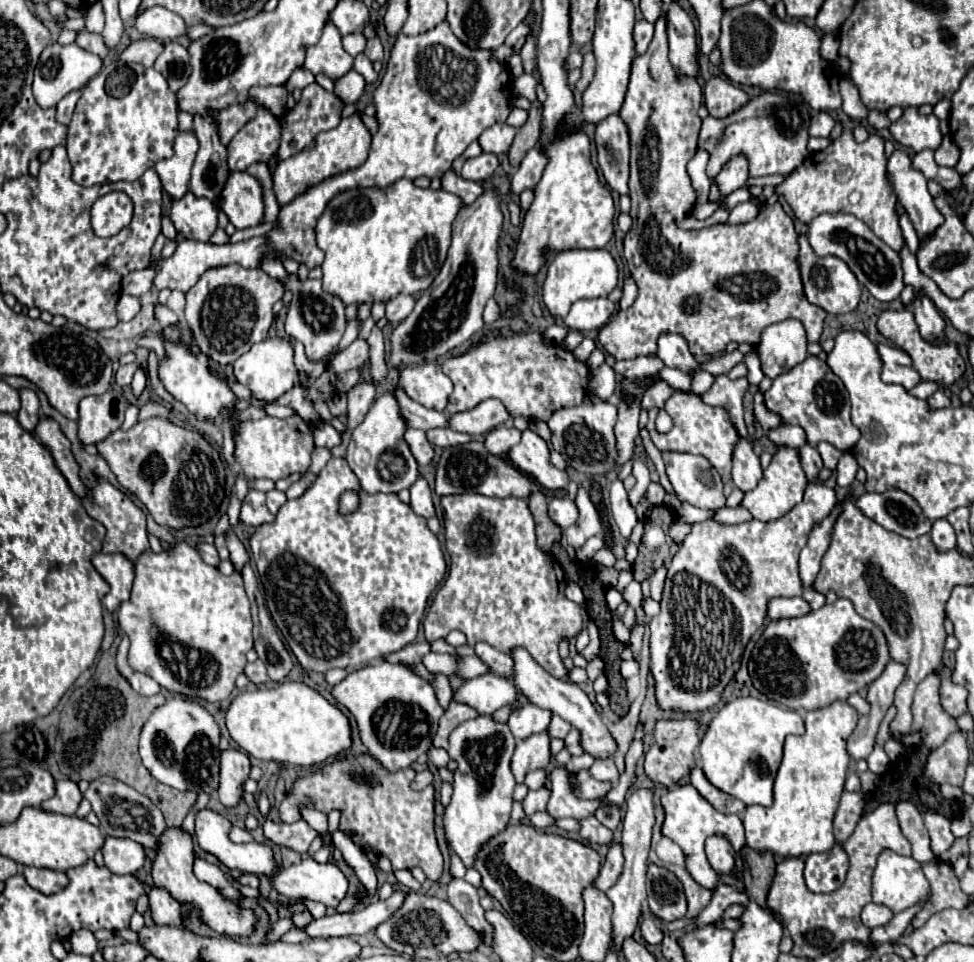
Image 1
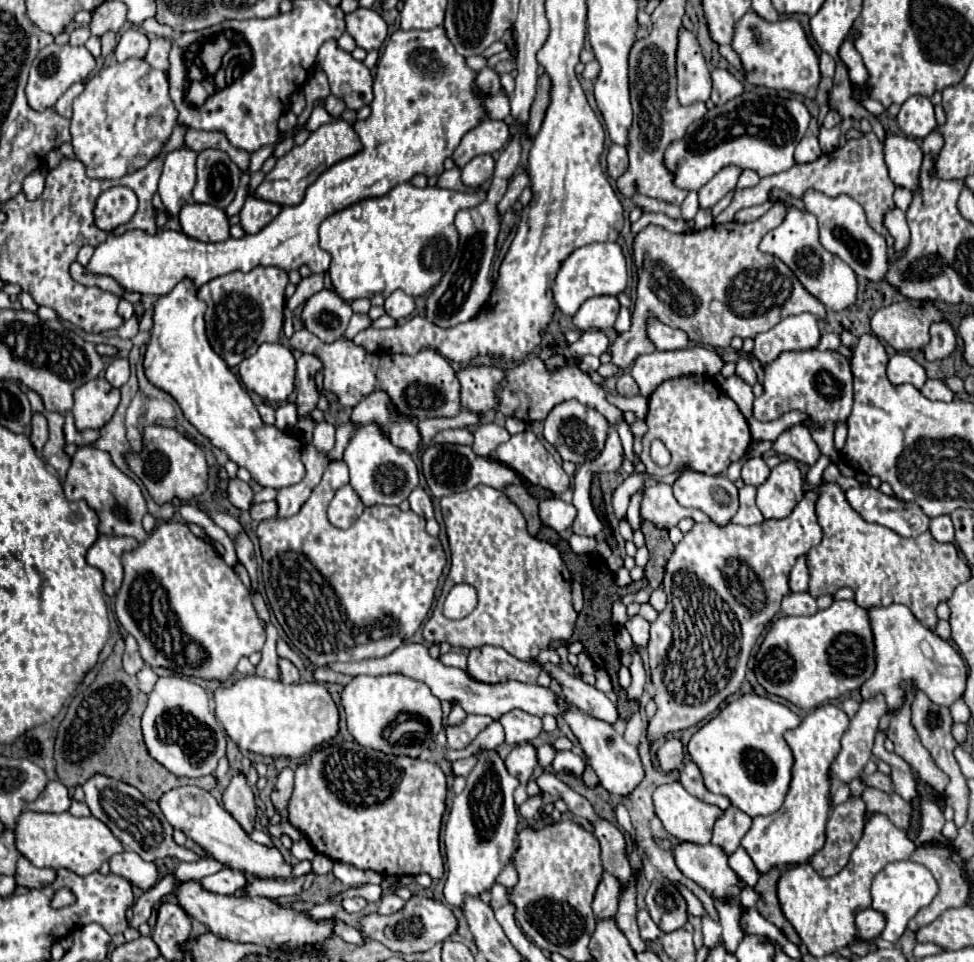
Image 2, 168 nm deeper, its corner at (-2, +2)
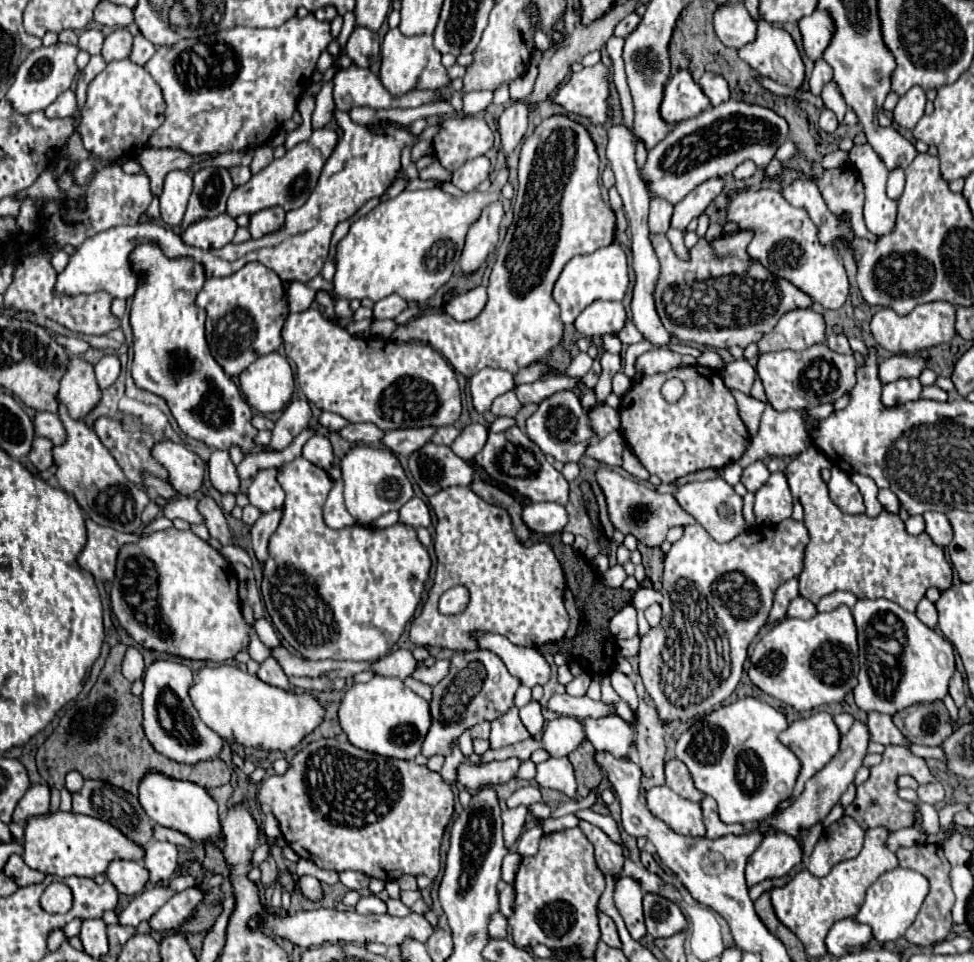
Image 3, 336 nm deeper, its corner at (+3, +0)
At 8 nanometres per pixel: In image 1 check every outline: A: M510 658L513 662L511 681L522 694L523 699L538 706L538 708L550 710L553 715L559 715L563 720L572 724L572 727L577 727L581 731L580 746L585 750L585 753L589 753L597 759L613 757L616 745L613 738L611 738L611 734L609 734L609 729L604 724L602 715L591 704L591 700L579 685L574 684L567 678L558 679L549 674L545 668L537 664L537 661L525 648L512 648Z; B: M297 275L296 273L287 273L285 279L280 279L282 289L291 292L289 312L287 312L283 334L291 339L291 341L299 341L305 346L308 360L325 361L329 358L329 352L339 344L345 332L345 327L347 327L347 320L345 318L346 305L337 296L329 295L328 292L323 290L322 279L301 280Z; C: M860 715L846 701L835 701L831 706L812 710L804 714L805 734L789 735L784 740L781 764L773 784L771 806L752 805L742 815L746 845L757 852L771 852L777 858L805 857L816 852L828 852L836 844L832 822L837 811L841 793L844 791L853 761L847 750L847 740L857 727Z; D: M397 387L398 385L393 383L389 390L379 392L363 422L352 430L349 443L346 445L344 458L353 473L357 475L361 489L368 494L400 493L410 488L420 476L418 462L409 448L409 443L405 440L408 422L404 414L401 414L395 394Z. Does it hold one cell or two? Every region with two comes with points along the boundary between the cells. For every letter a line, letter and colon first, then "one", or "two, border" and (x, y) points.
A: one
B: one
C: one
D: one

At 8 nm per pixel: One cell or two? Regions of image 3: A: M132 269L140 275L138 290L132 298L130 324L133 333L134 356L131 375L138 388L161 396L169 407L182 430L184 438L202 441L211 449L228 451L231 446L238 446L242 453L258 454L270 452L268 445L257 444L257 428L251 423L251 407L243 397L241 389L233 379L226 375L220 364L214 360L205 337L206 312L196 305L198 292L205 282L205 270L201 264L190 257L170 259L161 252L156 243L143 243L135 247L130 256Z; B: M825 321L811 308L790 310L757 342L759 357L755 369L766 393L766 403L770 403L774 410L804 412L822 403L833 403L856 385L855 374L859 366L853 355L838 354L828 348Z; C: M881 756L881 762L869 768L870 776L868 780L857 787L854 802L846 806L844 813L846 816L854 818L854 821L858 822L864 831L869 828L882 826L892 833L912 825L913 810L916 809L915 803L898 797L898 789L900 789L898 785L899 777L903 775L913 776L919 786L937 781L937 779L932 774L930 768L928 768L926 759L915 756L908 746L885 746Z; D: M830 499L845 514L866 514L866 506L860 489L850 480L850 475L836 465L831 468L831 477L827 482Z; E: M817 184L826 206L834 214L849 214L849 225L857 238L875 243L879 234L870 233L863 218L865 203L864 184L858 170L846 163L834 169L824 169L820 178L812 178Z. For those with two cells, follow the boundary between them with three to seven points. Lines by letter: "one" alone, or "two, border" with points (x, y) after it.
A: one
B: two, border (824, 343), (816, 343), (800, 351), (780, 349), (766, 351), (759, 355)
C: one
D: one
E: one

